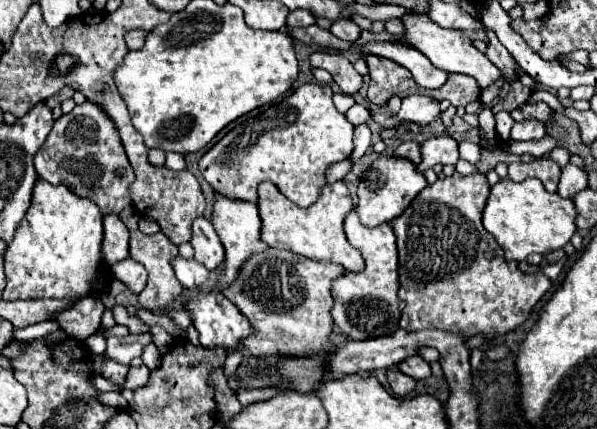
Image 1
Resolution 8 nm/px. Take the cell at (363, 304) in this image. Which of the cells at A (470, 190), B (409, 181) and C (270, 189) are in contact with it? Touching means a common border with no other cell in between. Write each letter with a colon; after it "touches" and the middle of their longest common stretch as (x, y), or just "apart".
A: touches (397, 274)
B: touches (364, 224)
C: touches (351, 244)

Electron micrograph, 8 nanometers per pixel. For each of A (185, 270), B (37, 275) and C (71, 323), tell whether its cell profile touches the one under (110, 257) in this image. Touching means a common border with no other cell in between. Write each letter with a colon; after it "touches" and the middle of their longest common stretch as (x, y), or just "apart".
A: apart
B: touches (101, 242)
C: apart

